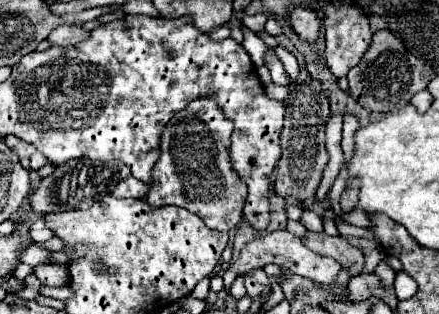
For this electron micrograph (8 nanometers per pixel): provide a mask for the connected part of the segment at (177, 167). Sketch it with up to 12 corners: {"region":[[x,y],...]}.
{"region":[[193,100],[161,134],[147,204],[229,232],[245,180],[231,122]]}

